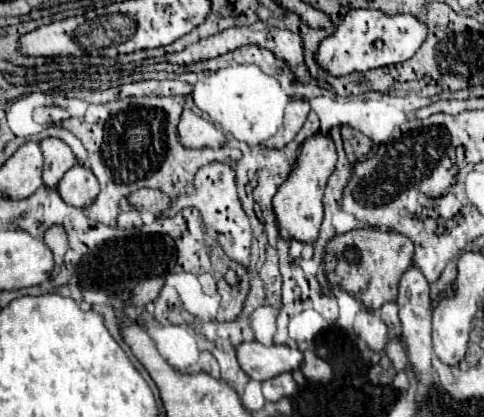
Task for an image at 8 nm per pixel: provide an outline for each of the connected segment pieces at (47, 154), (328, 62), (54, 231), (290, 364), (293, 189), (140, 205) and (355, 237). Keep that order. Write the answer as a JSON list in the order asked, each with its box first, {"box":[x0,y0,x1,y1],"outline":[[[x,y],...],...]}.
[{"box":[41,137,77,187],"outline":[[[47,137],[41,141],[43,157],[45,157],[45,167],[43,167],[43,183],[47,187],[57,187],[61,177],[69,167],[77,163],[77,157],[73,155],[71,147],[55,137]]]},{"box":[317,9,427,75],"outline":[[[353,9],[349,11],[335,33],[321,41],[317,61],[333,75],[349,75],[357,71],[369,71],[391,63],[403,63],[411,59],[427,39],[427,25],[411,13],[385,15],[383,11]]]},{"box":[45,225,69,275],"outline":[[[51,225],[47,231],[45,231],[45,243],[51,247],[53,251],[53,257],[55,257],[55,269],[53,269],[53,275],[59,273],[59,267],[63,263],[63,255],[69,247],[69,241],[67,241],[67,231],[63,225]]]},{"box":[237,341,303,381],"outline":[[[243,341],[237,345],[237,361],[241,369],[255,381],[265,381],[281,371],[293,371],[301,365],[303,353],[289,345],[263,345],[259,341]]]},{"box":[272,133,337,245],"outline":[[[317,133],[301,145],[301,153],[293,167],[293,173],[279,187],[279,191],[272,201],[278,226],[286,229],[293,239],[309,243],[309,245],[315,243],[324,216],[321,197],[323,197],[325,183],[327,183],[329,175],[333,173],[335,161],[337,161],[337,151],[335,151],[333,139],[329,135]]]},{"box":[127,189,171,215],"outline":[[[141,189],[129,195],[127,199],[137,211],[149,211],[153,215],[161,215],[171,203],[171,199],[163,191],[157,191],[157,189]]]},{"box":[323,227,413,311],"outline":[[[381,227],[353,229],[343,235],[335,235],[327,243],[323,263],[331,283],[359,297],[369,309],[377,311],[385,301],[395,301],[399,279],[403,271],[413,265],[413,243],[405,235]]]}]

